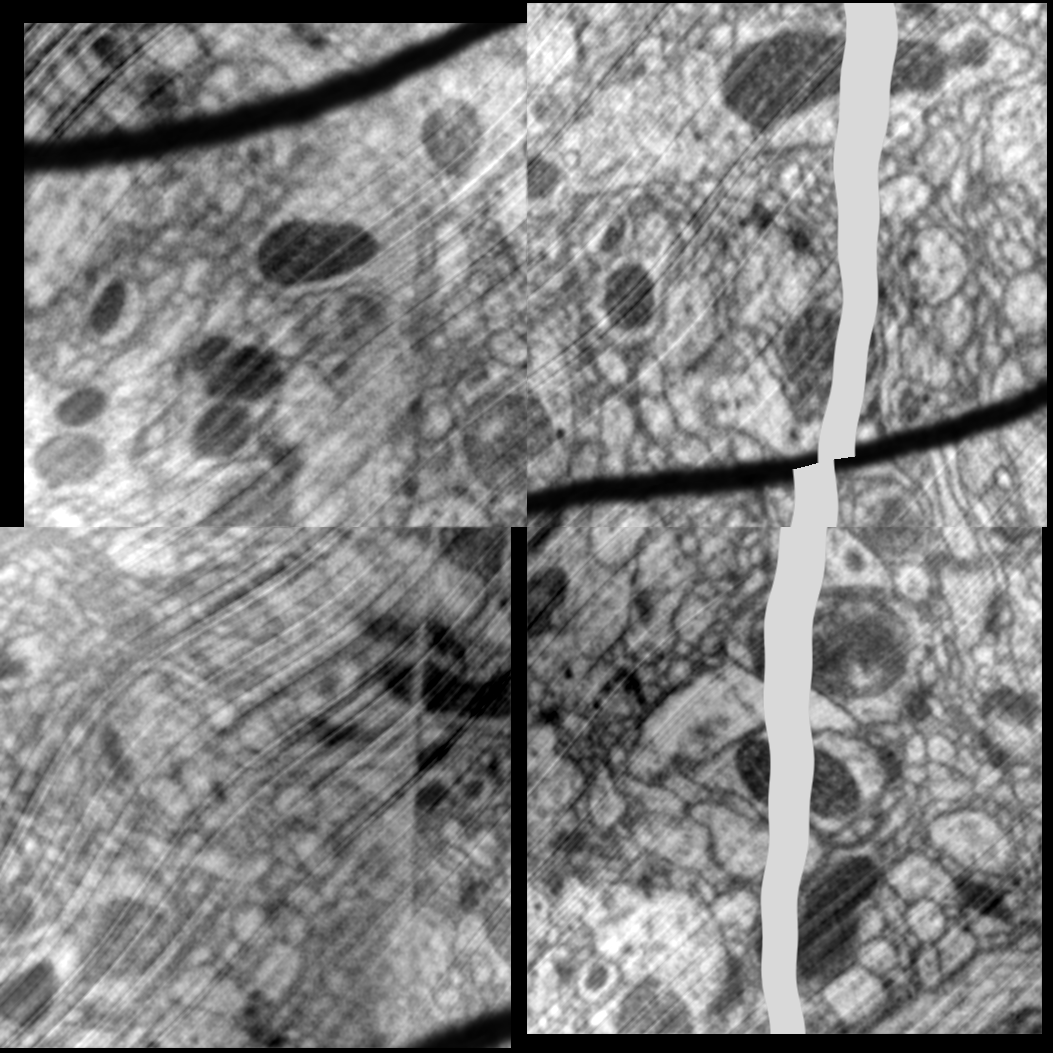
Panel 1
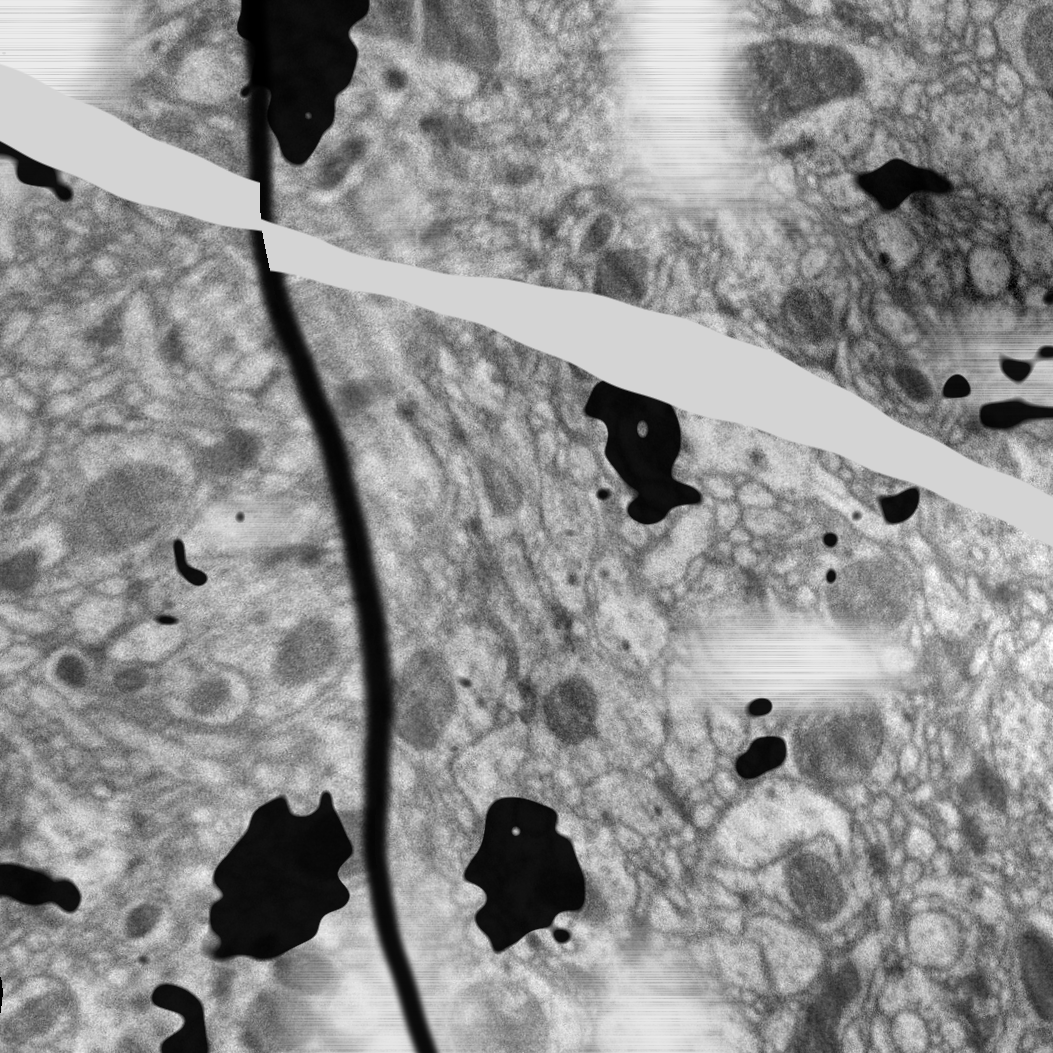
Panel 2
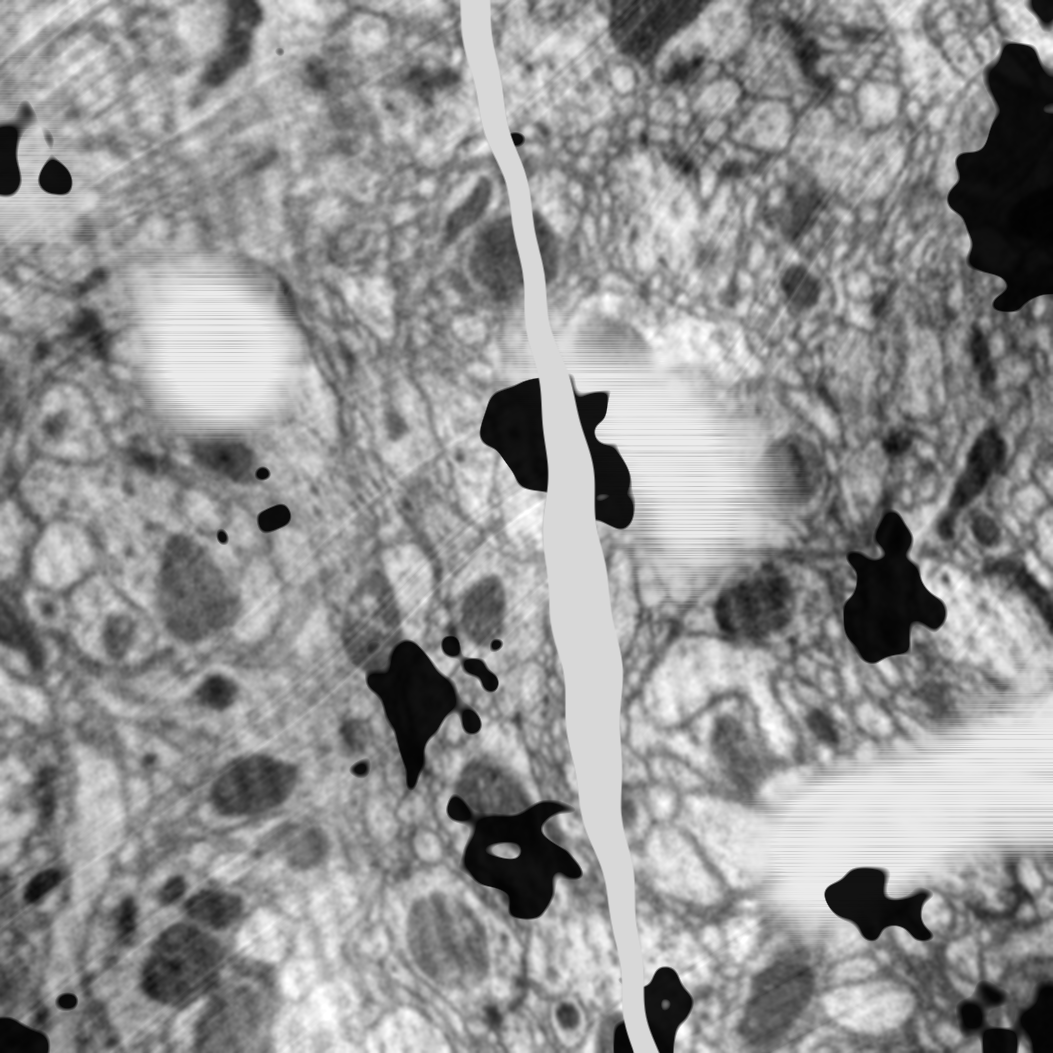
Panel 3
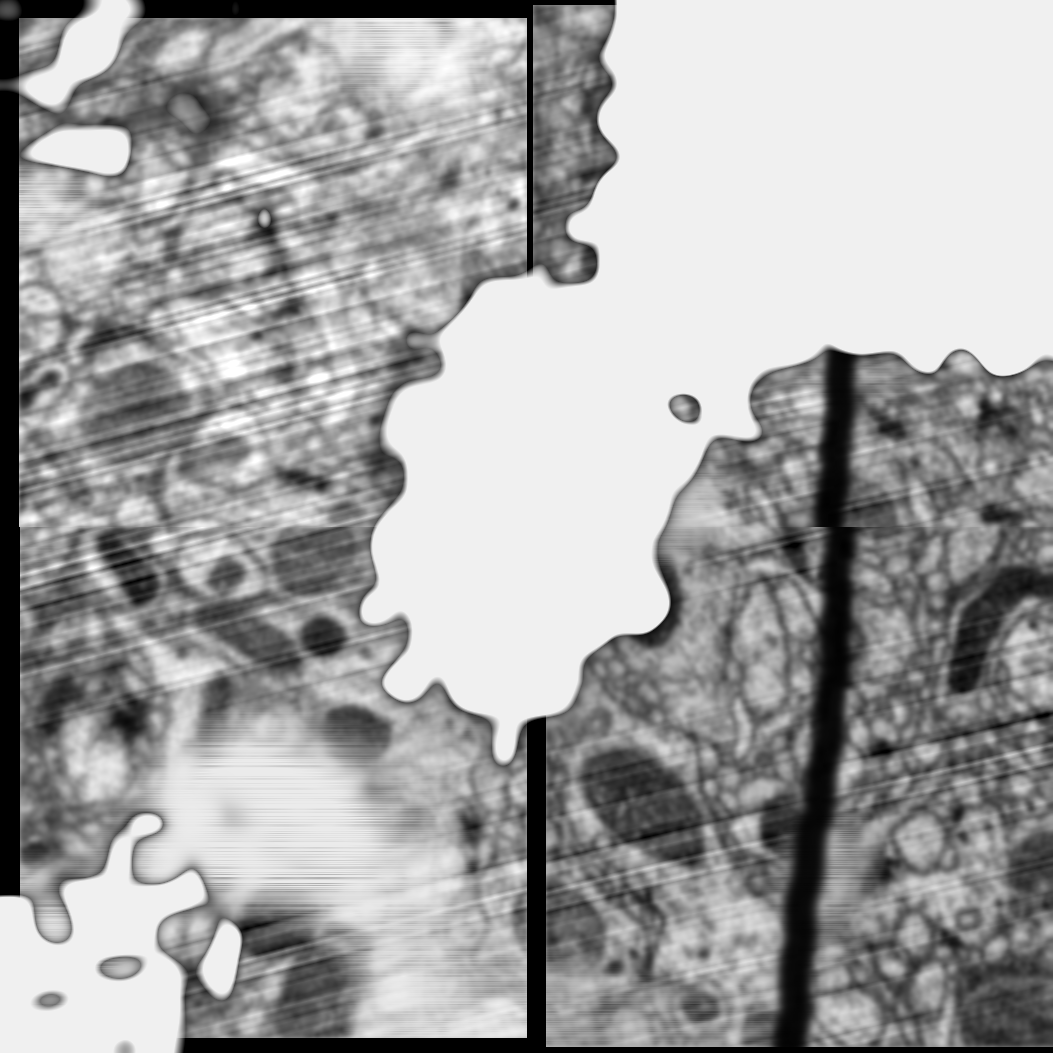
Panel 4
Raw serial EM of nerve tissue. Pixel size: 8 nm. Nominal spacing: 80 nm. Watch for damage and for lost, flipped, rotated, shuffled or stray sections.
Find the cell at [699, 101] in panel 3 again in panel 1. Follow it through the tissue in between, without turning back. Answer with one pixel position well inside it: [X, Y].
[903, 199]

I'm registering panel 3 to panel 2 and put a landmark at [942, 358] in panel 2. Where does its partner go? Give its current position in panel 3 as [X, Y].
[829, 237]

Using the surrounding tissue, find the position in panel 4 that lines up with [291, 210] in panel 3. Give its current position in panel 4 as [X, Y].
[471, 231]

